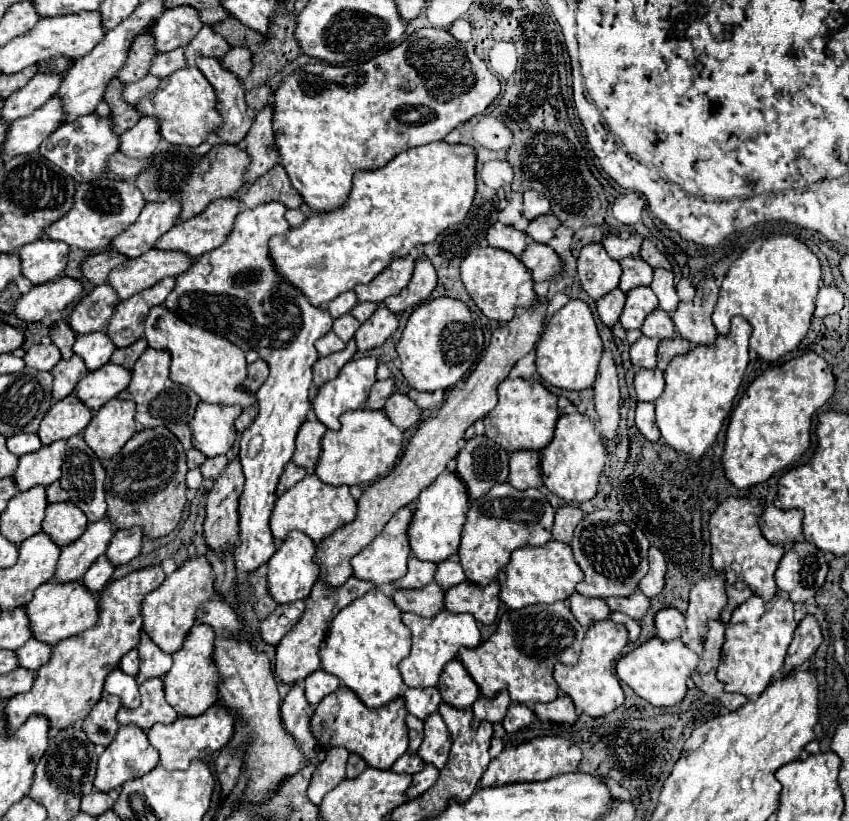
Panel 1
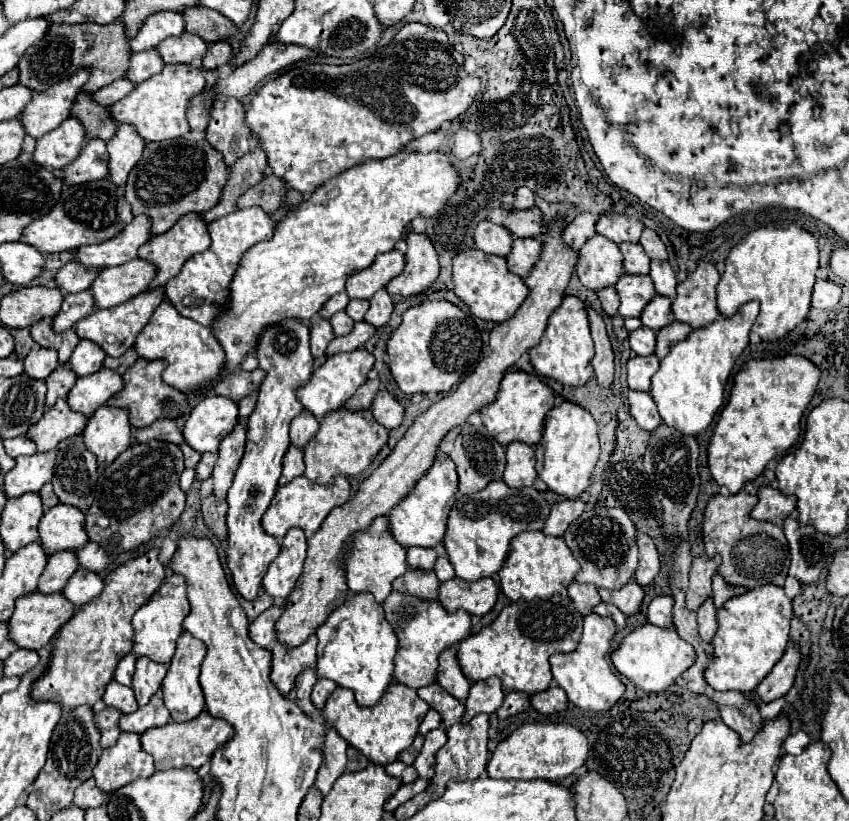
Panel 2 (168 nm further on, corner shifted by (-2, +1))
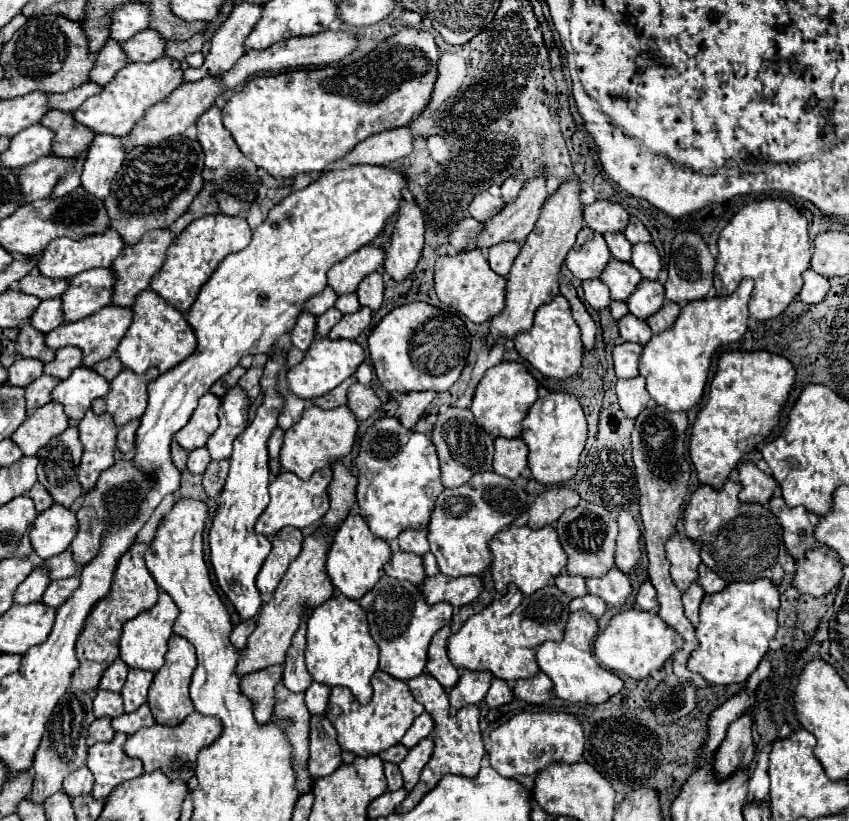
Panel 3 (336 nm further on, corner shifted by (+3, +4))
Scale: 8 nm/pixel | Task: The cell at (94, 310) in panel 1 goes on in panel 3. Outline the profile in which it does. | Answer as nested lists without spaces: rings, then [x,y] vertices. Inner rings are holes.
[[[60,297],[54,299],[46,299],[38,305],[36,313],[32,315],[30,325],[36,327],[42,333],[50,333],[52,329],[56,329],[58,325],[64,323],[64,311],[62,311],[62,301]]]

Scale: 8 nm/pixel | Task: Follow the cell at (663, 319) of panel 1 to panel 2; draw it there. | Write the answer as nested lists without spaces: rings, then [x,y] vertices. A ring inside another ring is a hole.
[[[653,296],[653,300],[643,308],[641,312],[641,322],[643,326],[647,328],[653,328],[653,330],[661,330],[663,326],[667,324],[673,324],[675,322],[675,316],[671,312],[671,300],[665,298],[665,296]]]

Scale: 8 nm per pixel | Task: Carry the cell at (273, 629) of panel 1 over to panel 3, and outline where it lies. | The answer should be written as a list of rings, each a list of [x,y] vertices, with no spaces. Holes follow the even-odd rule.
[[[254,617],[254,619],[248,619],[248,621],[242,621],[242,623],[238,623],[238,625],[234,627],[230,641],[232,641],[238,649],[244,649],[244,647],[246,647],[246,641],[248,641],[248,637],[252,635],[254,629],[256,629],[256,617]]]

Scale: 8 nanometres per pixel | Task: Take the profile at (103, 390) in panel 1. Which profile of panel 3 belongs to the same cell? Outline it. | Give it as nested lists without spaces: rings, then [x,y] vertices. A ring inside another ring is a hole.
[[[78,367],[72,375],[58,383],[52,393],[52,399],[64,405],[64,411],[70,419],[80,421],[90,409],[90,403],[98,397],[108,395],[110,383],[100,373],[88,367]]]

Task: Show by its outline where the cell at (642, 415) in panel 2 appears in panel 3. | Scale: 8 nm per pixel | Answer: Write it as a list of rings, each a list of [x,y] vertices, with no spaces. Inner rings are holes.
[[[634,377],[634,379],[618,379],[616,383],[616,395],[620,401],[620,409],[626,413],[626,417],[636,419],[638,413],[648,405],[650,395],[644,387],[644,377]]]

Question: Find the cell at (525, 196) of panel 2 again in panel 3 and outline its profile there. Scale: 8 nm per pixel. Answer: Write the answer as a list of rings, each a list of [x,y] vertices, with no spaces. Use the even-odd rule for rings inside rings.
[[[506,179],[506,181],[502,183],[502,199],[504,199],[506,203],[516,201],[520,189],[522,189],[522,181],[520,181],[520,179]]]

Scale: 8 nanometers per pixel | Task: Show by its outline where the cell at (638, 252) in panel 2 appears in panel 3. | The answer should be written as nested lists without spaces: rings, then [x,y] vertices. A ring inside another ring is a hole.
[[[606,233],[604,239],[606,239],[608,249],[614,259],[626,261],[626,263],[632,261],[632,243],[622,233]]]

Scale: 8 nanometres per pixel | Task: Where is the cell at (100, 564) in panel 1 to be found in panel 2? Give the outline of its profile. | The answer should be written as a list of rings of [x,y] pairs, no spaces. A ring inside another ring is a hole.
[[[77,570],[61,592],[67,600],[71,600],[73,606],[79,608],[85,602],[97,598],[101,594],[101,590],[103,590],[103,580],[99,574],[89,572],[89,570]]]

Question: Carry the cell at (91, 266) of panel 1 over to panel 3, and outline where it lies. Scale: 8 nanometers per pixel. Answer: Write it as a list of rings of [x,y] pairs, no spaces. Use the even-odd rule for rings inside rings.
[[[30,273],[30,275],[22,277],[20,283],[22,283],[20,291],[28,293],[28,295],[36,295],[40,299],[60,297],[70,285],[68,279],[50,279],[50,277],[44,277],[40,273]]]

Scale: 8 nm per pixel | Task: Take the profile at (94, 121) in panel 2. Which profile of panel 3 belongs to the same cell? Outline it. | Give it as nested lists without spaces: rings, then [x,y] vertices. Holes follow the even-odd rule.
[[[52,109],[52,111],[48,111],[48,117],[44,117],[42,125],[48,129],[54,129],[56,145],[52,145],[52,153],[56,153],[60,157],[72,157],[72,155],[84,153],[86,147],[96,137],[96,133],[92,133],[92,129],[76,123],[74,115],[70,111]]]

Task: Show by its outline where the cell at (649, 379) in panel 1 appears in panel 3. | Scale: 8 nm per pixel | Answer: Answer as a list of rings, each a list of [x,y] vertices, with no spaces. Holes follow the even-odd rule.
[[[620,343],[614,347],[614,369],[618,379],[632,379],[638,377],[638,365],[640,365],[642,347],[638,343]]]

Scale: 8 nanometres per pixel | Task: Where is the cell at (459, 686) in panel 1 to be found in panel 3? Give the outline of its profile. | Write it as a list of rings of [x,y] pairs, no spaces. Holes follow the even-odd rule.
[[[446,625],[444,629],[440,629],[440,633],[436,633],[436,635],[432,637],[432,643],[430,643],[430,649],[428,649],[428,665],[426,665],[428,673],[430,673],[446,691],[450,691],[450,689],[456,685],[458,677],[460,677],[460,673],[458,673],[456,667],[450,663],[448,653],[446,653],[446,639],[448,639],[448,635],[450,635],[450,627]]]

